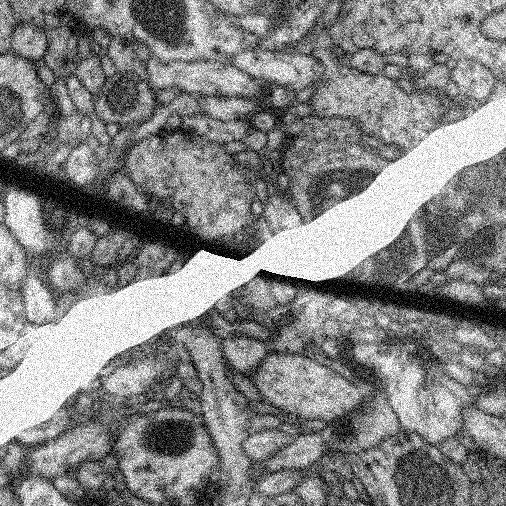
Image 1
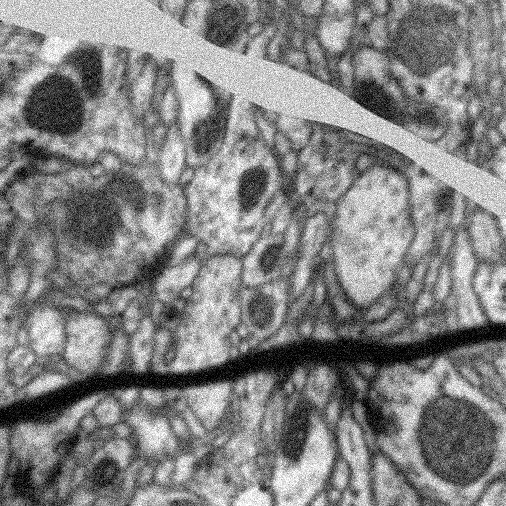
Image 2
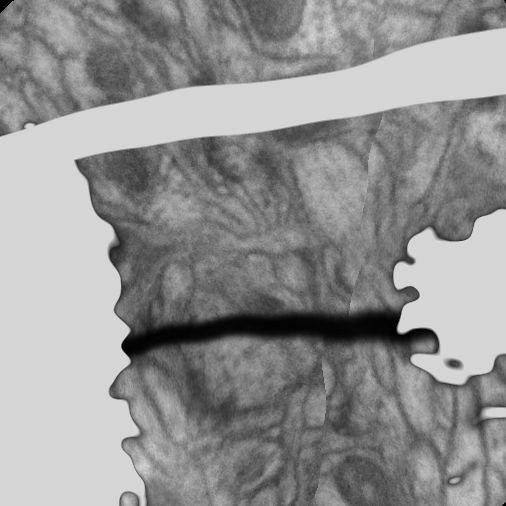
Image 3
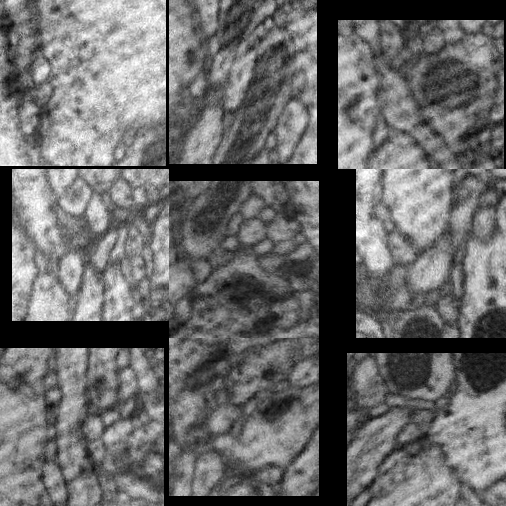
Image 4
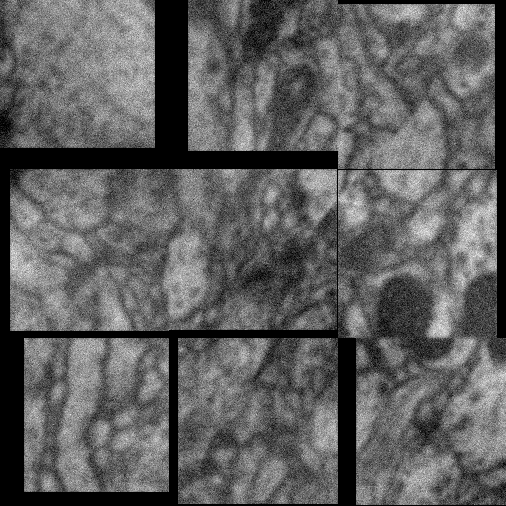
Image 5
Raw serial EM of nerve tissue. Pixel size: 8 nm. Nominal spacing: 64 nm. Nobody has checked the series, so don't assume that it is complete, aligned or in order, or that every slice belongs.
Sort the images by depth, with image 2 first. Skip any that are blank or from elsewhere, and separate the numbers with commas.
2, 3, 1, 4, 5

